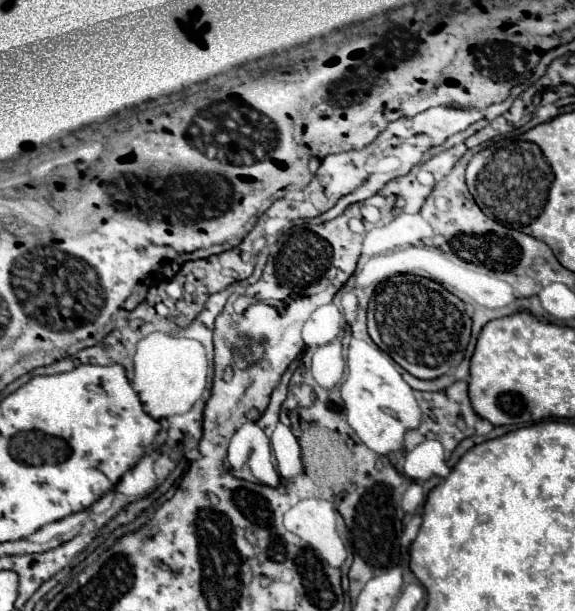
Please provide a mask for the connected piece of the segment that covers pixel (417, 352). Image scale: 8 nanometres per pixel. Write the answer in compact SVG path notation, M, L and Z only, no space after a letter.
M413 274L393 276L375 288L367 326L371 340L401 368L421 380L439 378L455 370L463 362L471 338L471 318L465 312L465 304L441 284Z

